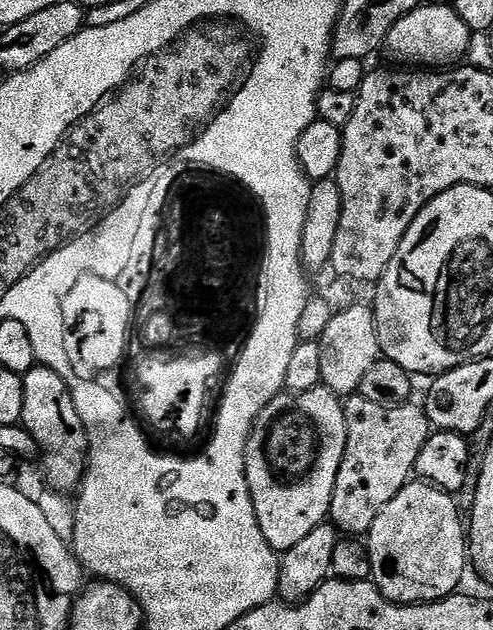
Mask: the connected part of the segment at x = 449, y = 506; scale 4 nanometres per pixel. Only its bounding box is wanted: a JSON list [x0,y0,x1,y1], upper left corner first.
[367,480,467,606]

